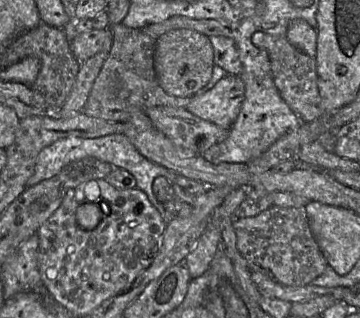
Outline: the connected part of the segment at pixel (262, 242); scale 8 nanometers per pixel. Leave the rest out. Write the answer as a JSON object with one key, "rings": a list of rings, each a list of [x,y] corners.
{"rings":[[[272,205],[252,217],[234,218],[233,227],[237,248],[247,261],[250,271],[260,272],[286,286],[304,286],[323,274],[328,263],[310,229],[305,207],[279,207]]]}

